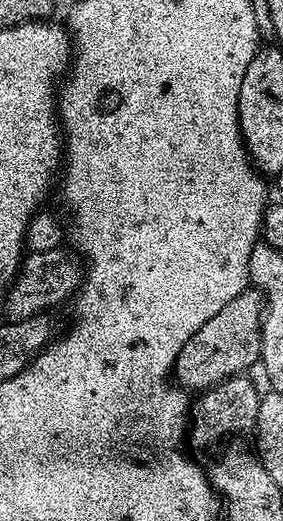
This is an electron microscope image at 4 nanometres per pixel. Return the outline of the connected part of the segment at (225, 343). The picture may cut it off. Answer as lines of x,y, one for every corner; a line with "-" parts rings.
249,288
234,296
234,300
224,305
215,316
210,316
210,320
206,320
206,324
182,344
174,367
175,385
190,392
203,392
227,378
243,375
252,365
257,365
260,362
260,323
264,320
265,305
263,293

